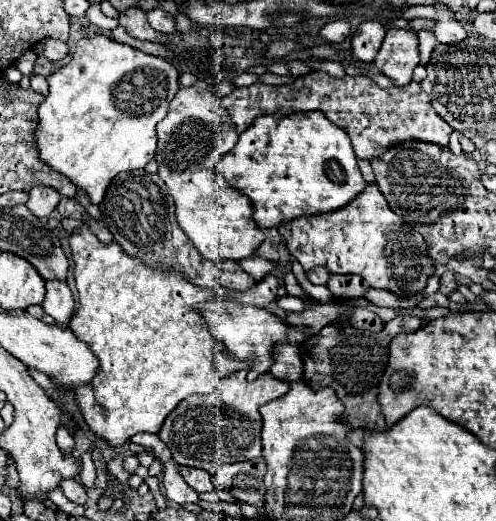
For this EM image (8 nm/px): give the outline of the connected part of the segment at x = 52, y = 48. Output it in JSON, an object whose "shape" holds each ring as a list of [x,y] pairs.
{"shape":[[[43,39],[34,45],[33,51],[51,61],[59,61],[68,55],[66,43],[55,39]]]}

